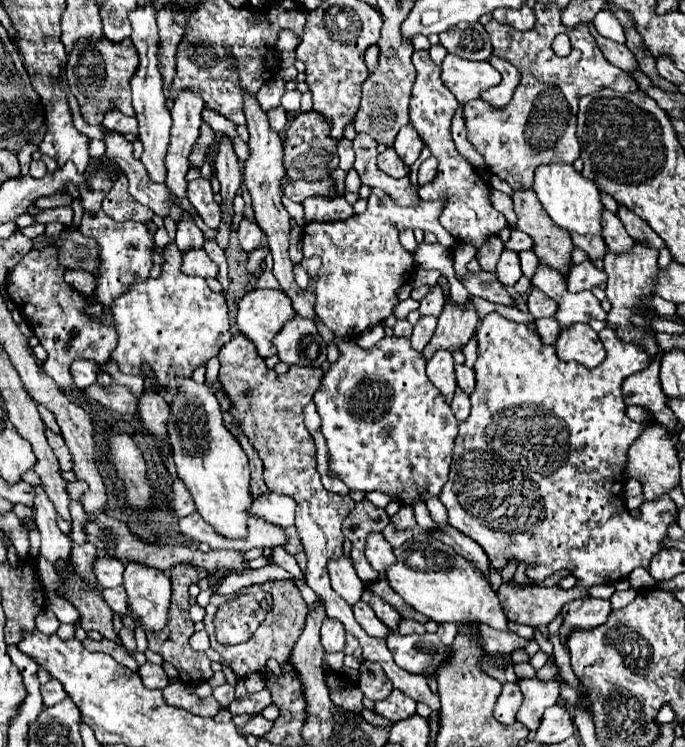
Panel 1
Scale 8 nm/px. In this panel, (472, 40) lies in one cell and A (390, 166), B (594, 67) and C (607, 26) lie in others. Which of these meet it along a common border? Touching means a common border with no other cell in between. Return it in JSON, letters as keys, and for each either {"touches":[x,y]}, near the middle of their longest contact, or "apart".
{"A":"apart","B":{"touches":[489,40]},"C":"apart"}

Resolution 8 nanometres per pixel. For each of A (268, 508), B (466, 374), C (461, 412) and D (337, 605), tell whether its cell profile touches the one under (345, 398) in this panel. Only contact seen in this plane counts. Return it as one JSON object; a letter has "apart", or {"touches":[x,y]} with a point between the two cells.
{"A":"apart","B":"apart","C":{"touches":[453,414]},"D":{"touches":[317,388]}}

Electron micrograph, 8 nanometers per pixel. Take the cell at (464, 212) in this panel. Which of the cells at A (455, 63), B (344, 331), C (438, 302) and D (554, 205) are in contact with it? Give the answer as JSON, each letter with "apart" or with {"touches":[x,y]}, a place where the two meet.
{"A":{"touches":[447,86]},"B":{"touches":[439,216]},"C":"apart","D":"apart"}

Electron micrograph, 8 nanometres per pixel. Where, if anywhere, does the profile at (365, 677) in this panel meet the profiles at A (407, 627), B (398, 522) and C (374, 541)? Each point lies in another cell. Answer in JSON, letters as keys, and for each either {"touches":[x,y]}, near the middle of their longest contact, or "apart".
{"A":"apart","B":"apart","C":"apart"}

